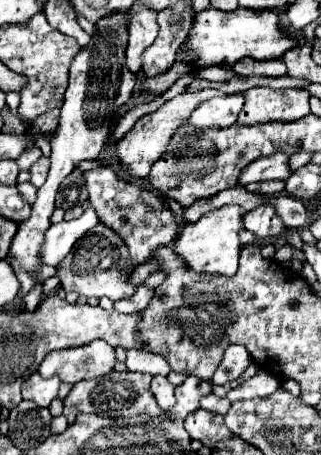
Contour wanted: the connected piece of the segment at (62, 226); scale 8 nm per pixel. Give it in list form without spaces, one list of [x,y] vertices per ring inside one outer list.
[[[87,205],[85,213],[79,219],[73,219],[73,221],[63,220],[52,224],[49,231],[47,231],[47,235],[45,235],[45,241],[43,241],[41,249],[39,249],[41,265],[57,267],[65,259],[65,255],[71,251],[75,241],[85,231],[95,227],[97,223],[99,223],[99,219],[97,219],[95,209],[91,205]]]

